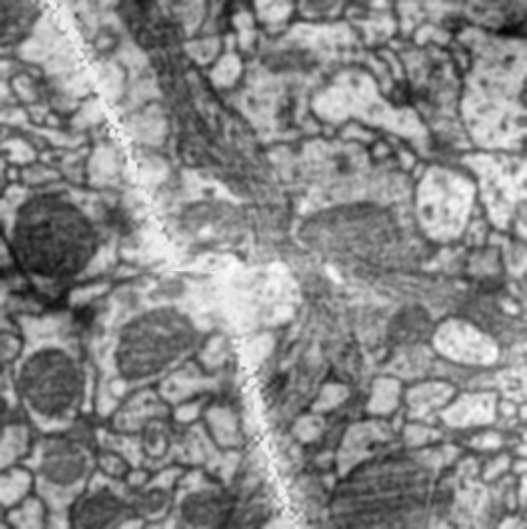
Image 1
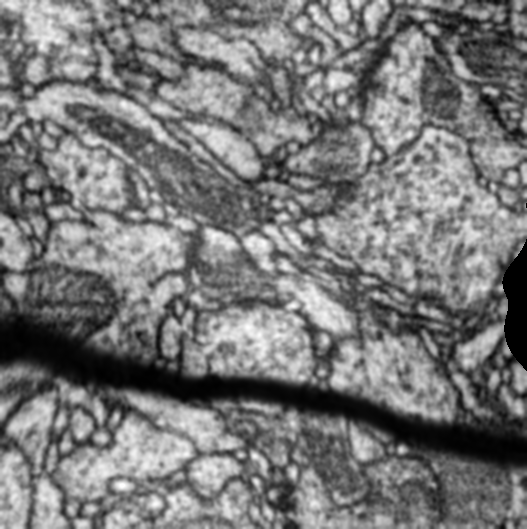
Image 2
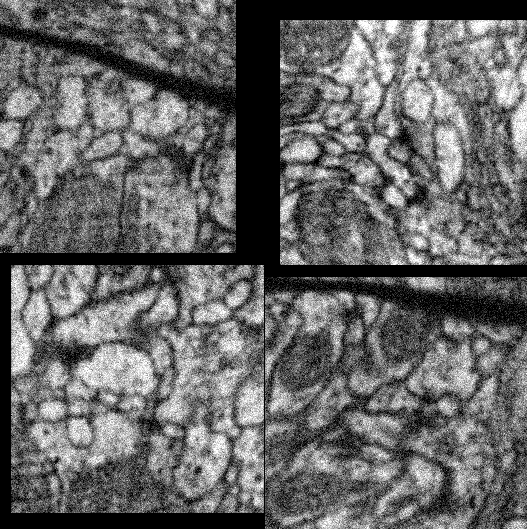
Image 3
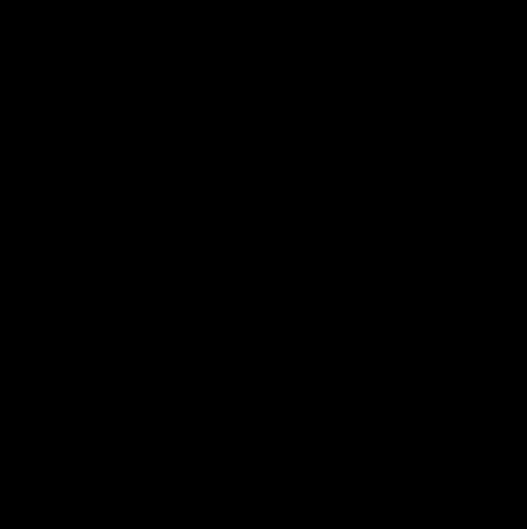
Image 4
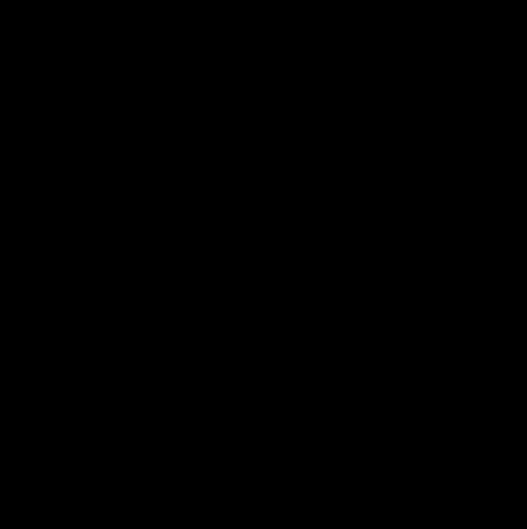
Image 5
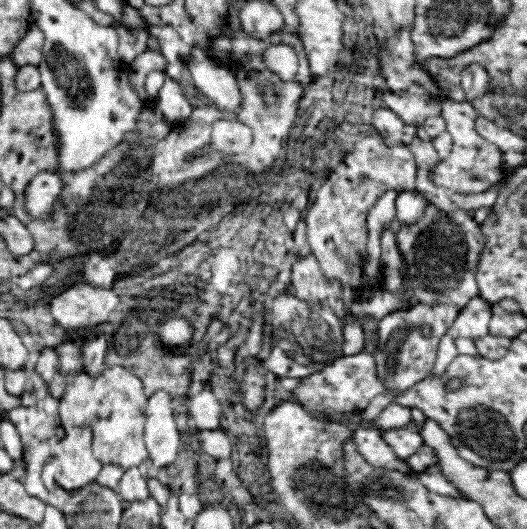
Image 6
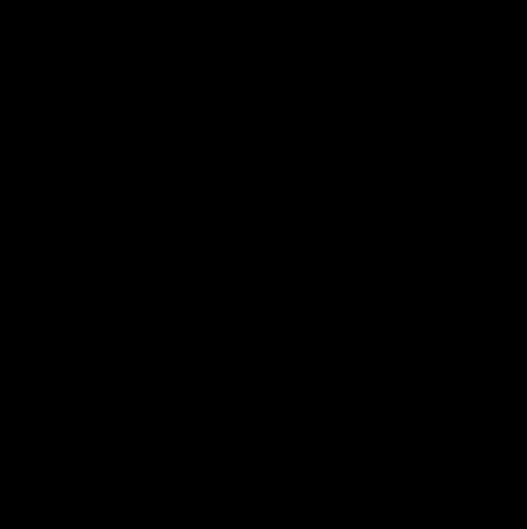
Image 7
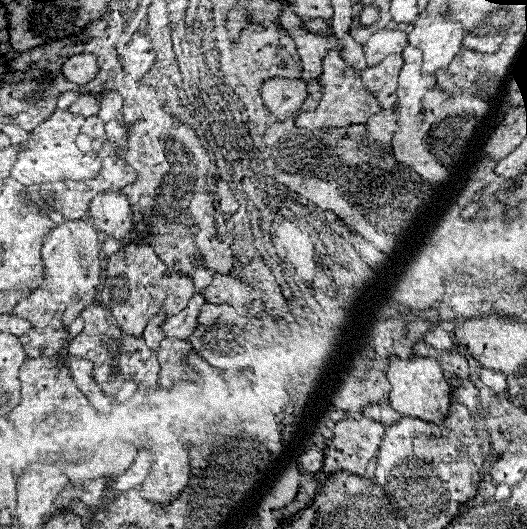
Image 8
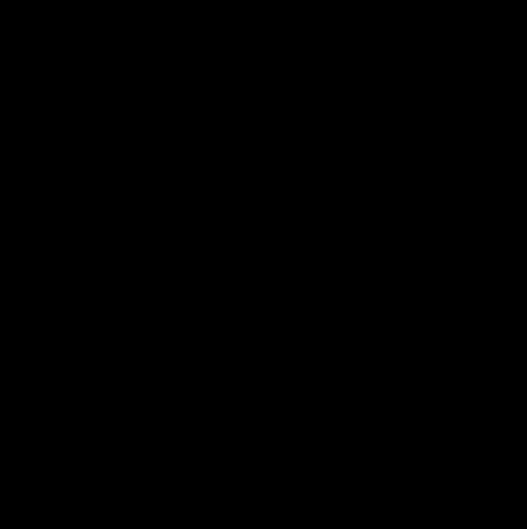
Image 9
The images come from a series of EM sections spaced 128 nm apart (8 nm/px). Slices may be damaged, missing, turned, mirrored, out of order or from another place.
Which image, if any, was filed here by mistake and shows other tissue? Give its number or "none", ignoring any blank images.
2

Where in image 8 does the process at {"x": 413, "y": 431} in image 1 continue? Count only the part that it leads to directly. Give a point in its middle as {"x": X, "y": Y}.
{"x": 360, "y": 439}

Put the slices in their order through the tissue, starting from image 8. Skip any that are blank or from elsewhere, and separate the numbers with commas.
8, 6, 3, 1

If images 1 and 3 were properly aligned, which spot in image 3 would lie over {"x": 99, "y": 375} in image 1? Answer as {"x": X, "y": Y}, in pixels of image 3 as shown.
{"x": 360, "y": 356}

